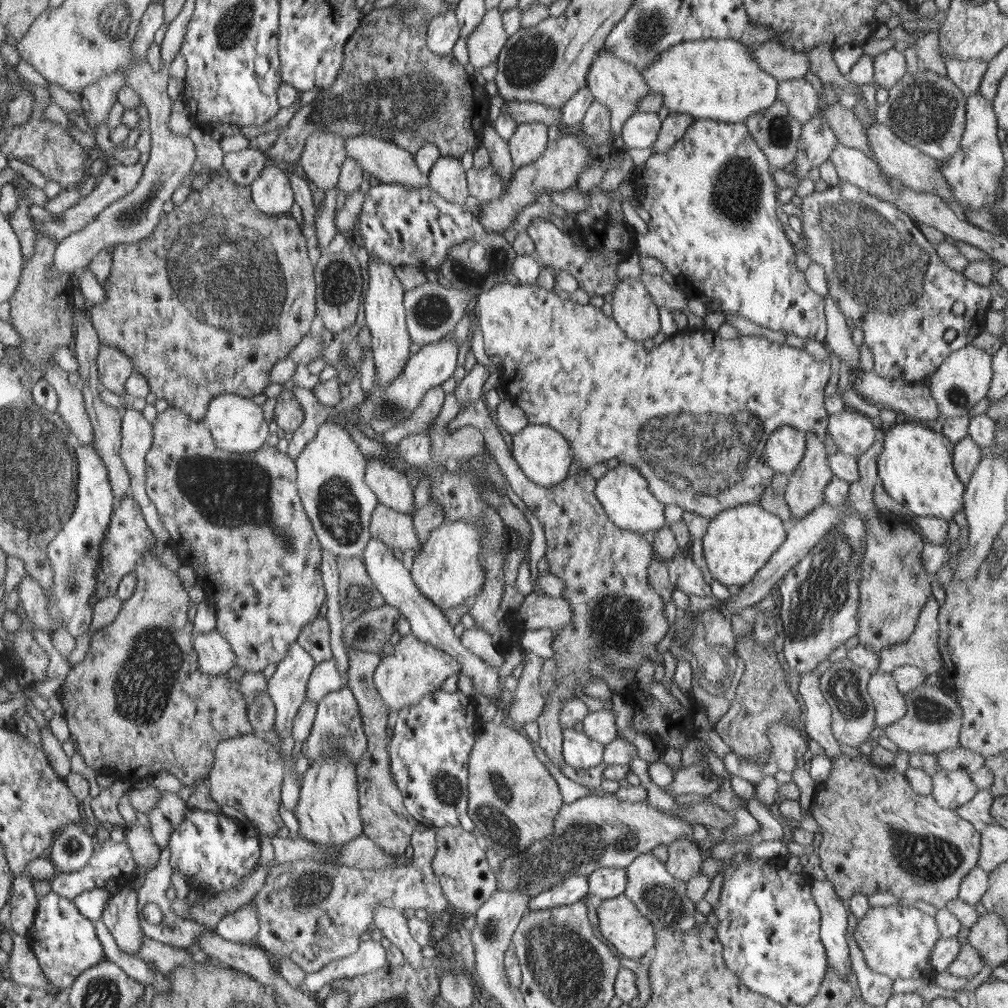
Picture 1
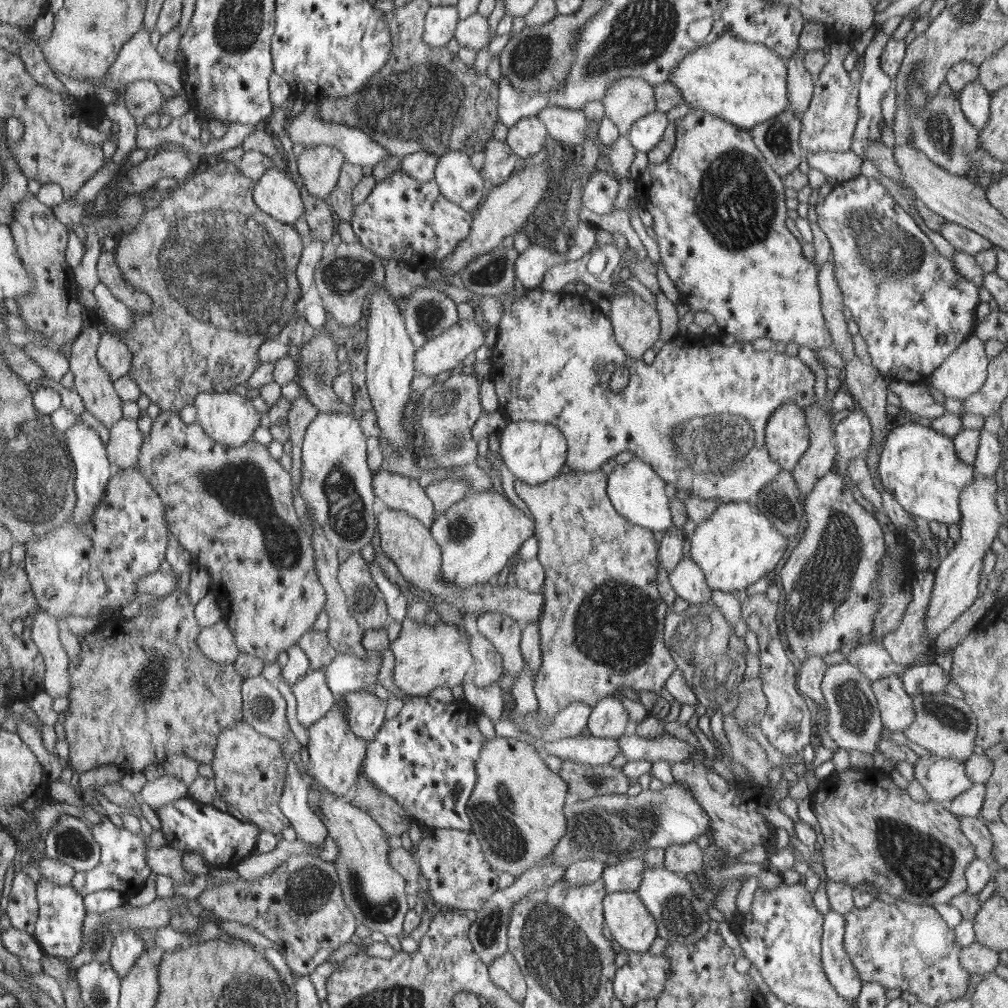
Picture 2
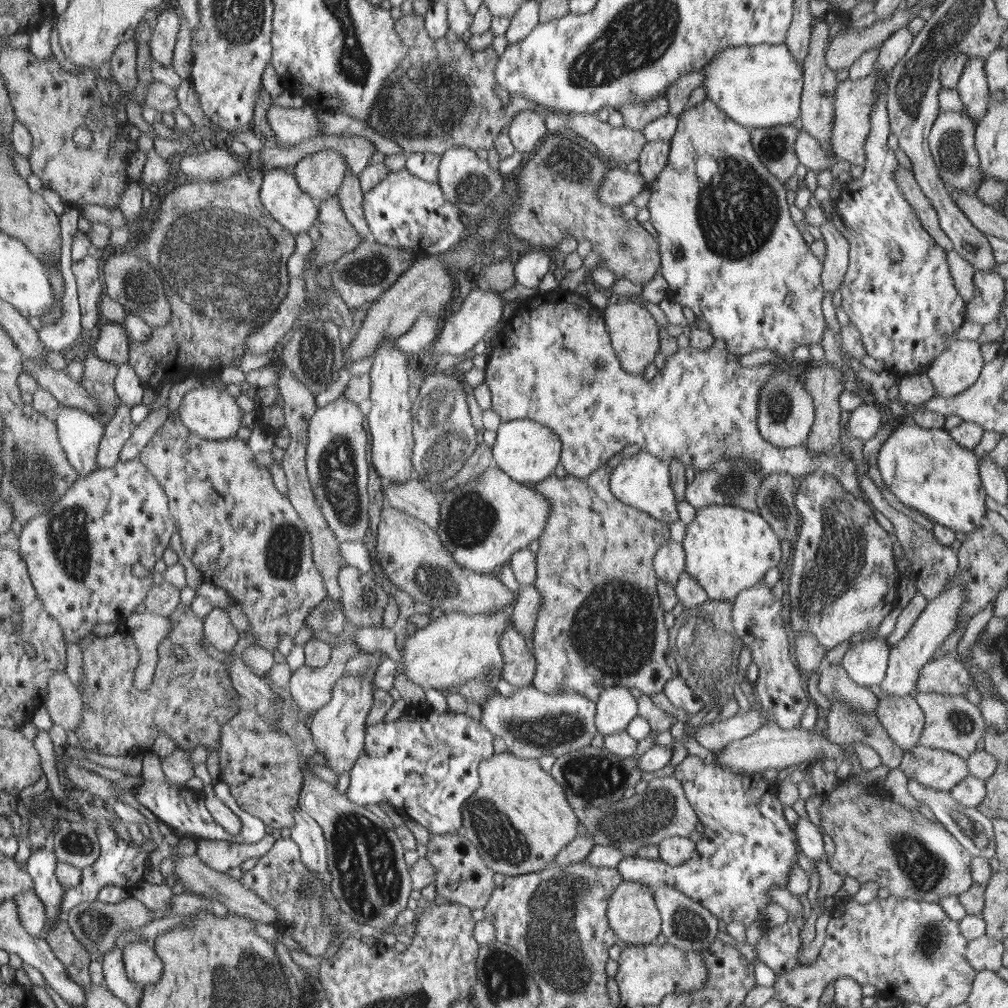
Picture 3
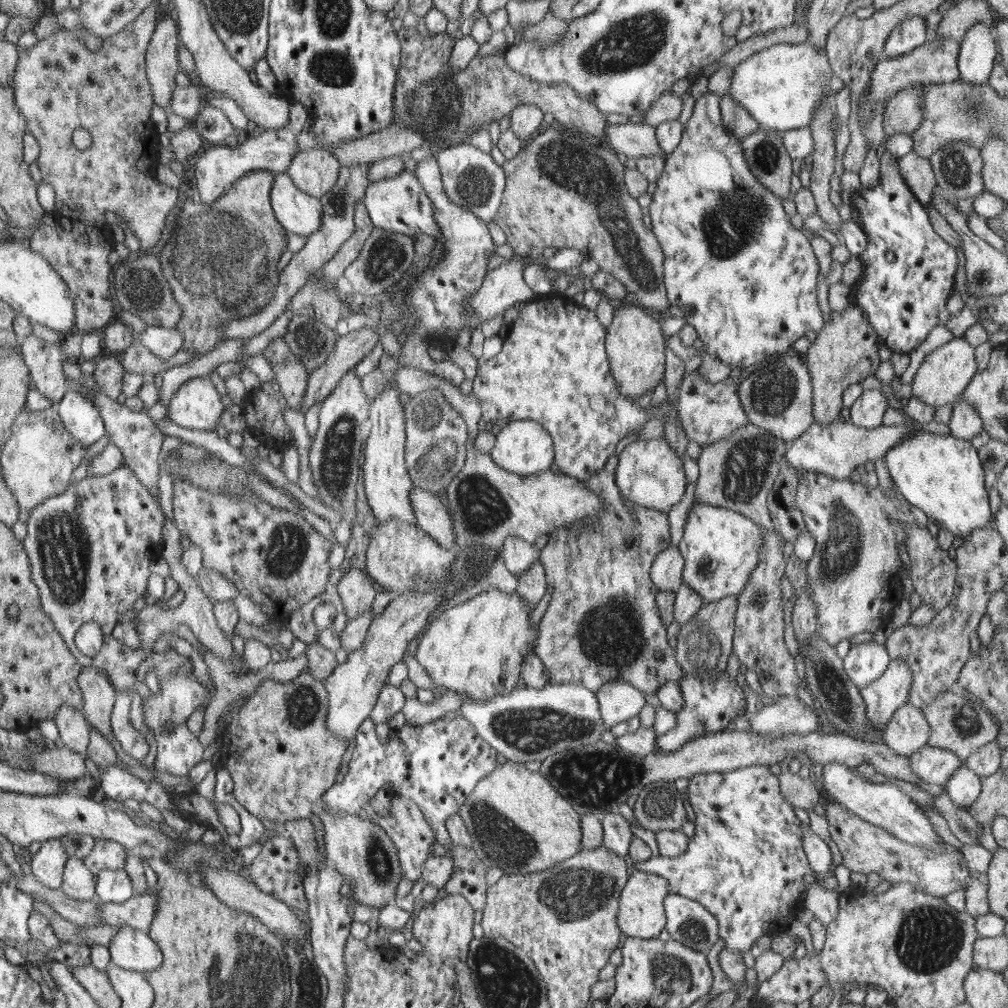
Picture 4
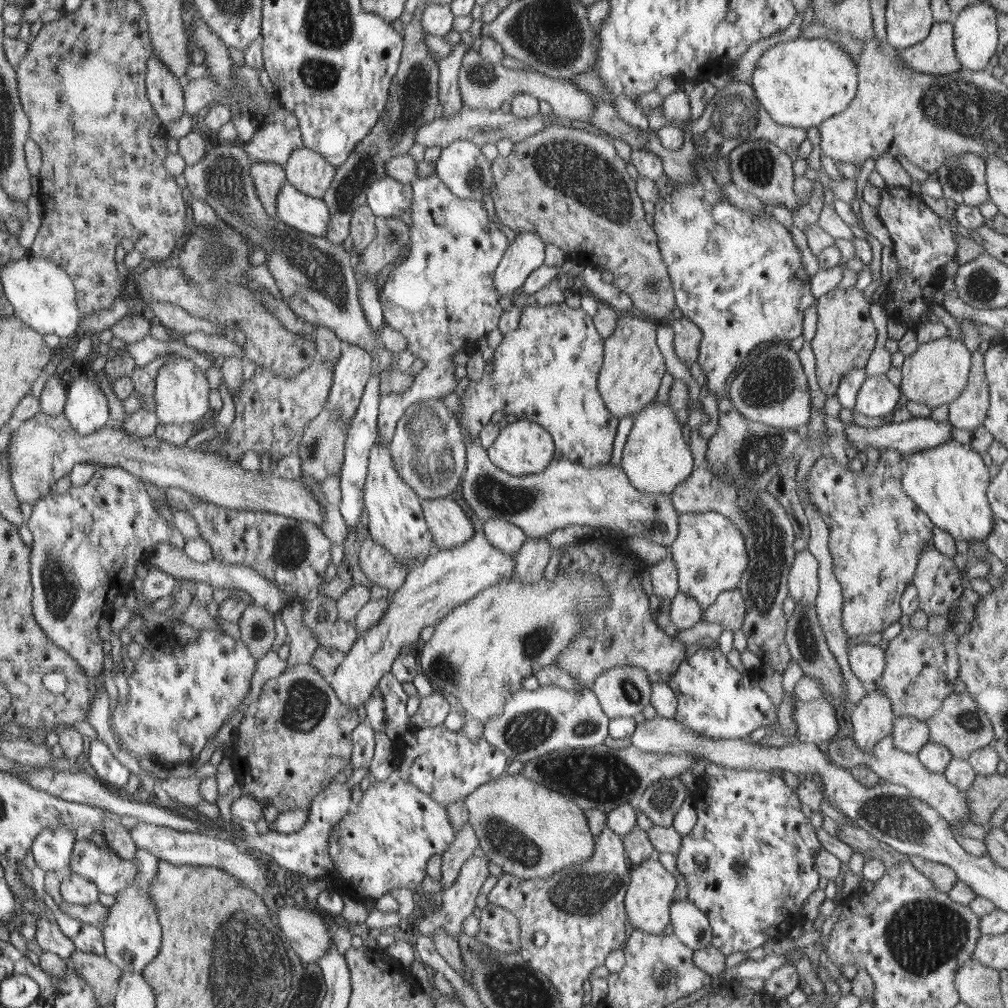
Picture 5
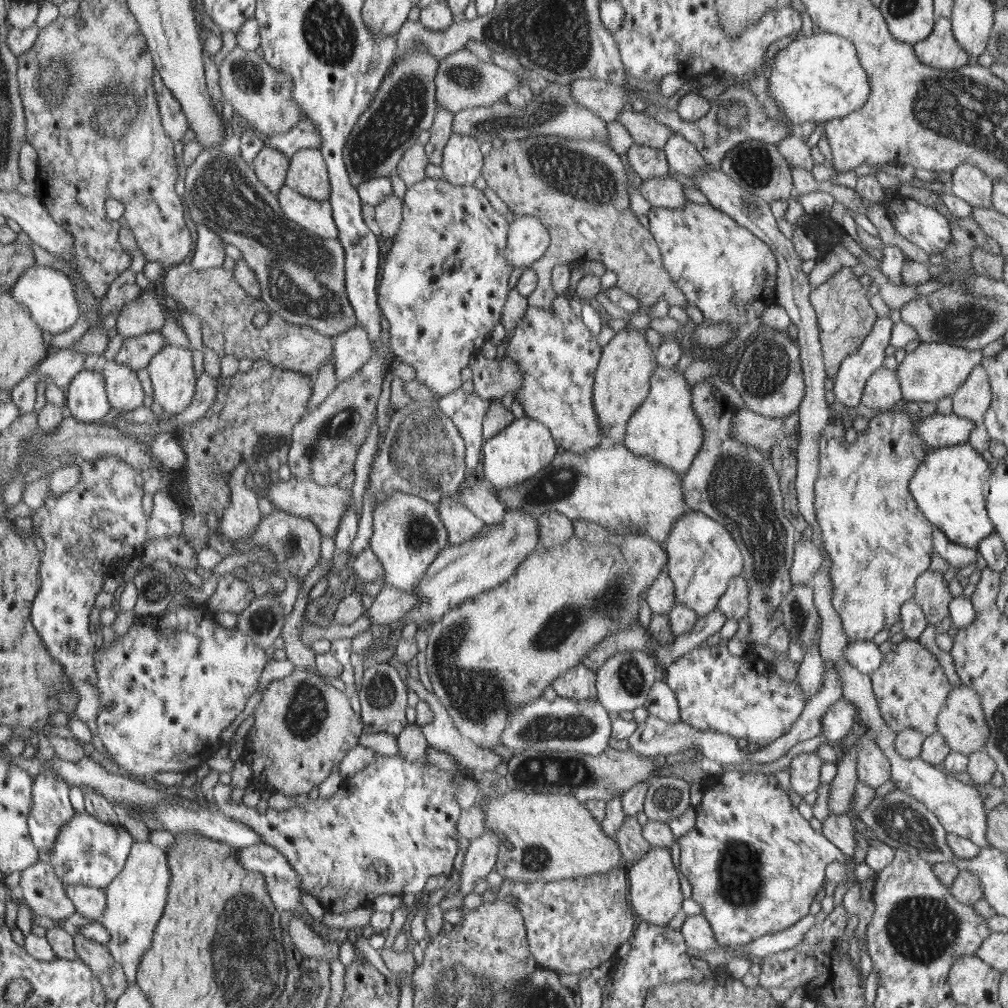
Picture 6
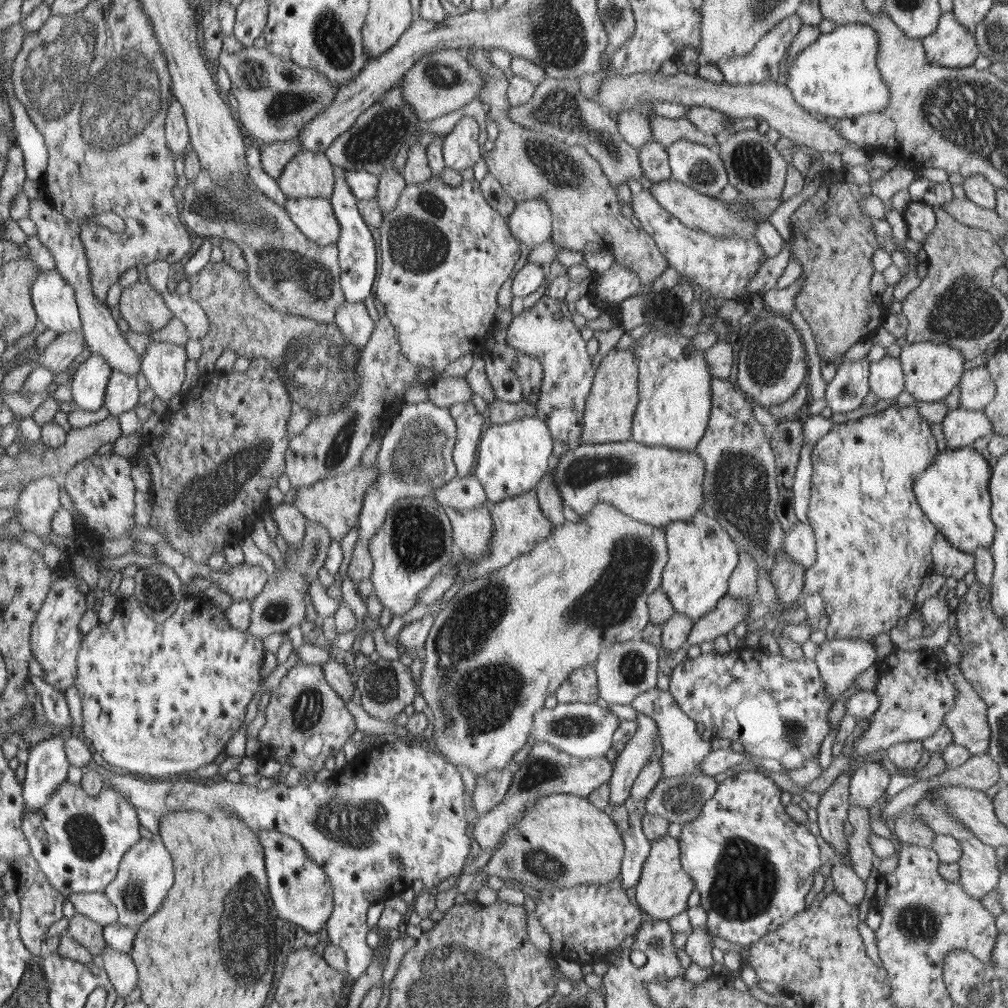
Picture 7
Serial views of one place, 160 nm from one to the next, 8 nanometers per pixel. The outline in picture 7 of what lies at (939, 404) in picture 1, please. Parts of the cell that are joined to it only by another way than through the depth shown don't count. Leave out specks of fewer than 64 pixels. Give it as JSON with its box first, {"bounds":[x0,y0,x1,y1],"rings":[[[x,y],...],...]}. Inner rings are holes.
{"bounds":[899,342,964,402],"rings":[[[917,342],[901,348],[899,363],[902,368],[905,392],[923,402],[942,401],[964,373],[963,356],[959,350],[932,342]]]}

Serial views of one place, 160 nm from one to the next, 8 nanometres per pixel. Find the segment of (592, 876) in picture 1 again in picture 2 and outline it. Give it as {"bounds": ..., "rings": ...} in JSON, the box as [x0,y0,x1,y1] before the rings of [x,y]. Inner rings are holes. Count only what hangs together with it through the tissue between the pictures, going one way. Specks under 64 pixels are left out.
{"bounds":[600,859,645,894],"rings":[[[629,859],[606,865],[600,878],[604,882],[604,894],[635,891],[640,883],[640,874],[645,864],[640,859]]]}

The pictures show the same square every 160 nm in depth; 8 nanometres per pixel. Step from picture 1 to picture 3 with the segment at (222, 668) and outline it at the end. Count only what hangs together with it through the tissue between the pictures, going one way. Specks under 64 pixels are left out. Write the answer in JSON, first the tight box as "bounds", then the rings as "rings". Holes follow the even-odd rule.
{"bounds":[202,608,238,652],"rings":[[[212,608],[202,619],[204,622],[205,640],[219,652],[230,652],[236,648],[238,642],[237,631],[229,620],[227,611]]]}

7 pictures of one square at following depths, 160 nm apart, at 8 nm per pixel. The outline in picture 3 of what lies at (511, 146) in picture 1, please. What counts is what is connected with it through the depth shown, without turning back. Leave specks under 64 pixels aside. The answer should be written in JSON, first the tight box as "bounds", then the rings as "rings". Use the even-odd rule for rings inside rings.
{"bounds":[508,109,547,152],"rings":[[[521,109],[508,124],[508,137],[514,150],[531,152],[547,135],[544,117],[529,109]]]}

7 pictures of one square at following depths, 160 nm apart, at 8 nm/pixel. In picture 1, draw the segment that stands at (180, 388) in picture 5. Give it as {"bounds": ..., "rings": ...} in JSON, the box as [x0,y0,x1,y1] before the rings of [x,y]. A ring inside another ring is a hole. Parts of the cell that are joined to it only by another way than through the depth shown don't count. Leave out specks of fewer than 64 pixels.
{"bounds":[201,394,267,453],"rings":[[[221,394],[213,397],[201,422],[208,428],[212,442],[222,451],[231,453],[255,452],[260,449],[267,438],[267,422],[263,411],[251,399],[234,395]]]}

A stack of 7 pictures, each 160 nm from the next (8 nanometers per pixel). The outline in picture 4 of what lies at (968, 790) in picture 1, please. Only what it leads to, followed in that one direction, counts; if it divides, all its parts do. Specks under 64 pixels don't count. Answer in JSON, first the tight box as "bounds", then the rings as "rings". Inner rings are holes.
{"bounds":[908,745,961,785],"rings":[[[923,745],[908,756],[911,773],[927,784],[945,785],[949,777],[961,767],[961,759],[954,752]]]}

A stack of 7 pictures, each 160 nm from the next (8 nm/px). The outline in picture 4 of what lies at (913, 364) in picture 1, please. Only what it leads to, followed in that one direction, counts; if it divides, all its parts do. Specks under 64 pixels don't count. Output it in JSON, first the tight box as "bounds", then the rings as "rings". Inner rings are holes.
{"bounds":[848,149,957,353],"rings":[[[887,149],[881,154],[877,182],[872,188],[857,189],[849,194],[849,203],[858,215],[858,224],[866,236],[865,248],[858,254],[862,273],[859,282],[850,286],[848,303],[861,309],[869,327],[877,337],[883,353],[911,353],[925,340],[935,326],[944,325],[950,318],[945,301],[953,292],[957,258],[955,249],[933,232],[926,210],[901,178],[895,156]]]}

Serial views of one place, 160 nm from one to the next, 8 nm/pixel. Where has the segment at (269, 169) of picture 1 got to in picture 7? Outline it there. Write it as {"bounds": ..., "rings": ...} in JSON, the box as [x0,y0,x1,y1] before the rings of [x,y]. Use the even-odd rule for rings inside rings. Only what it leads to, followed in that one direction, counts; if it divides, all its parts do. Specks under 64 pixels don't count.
{"bounds":[284,197,340,246],"rings":[[[285,197],[284,209],[297,228],[321,246],[335,243],[340,236],[330,199]]]}

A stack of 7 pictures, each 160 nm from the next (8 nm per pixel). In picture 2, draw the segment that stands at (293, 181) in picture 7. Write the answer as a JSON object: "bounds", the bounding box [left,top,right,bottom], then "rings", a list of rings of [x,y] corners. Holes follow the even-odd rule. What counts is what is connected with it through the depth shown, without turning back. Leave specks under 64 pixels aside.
{"bounds":[296,145,344,199],"rings":[[[309,145],[297,149],[296,166],[307,192],[318,199],[327,198],[336,188],[344,155],[331,145]]]}

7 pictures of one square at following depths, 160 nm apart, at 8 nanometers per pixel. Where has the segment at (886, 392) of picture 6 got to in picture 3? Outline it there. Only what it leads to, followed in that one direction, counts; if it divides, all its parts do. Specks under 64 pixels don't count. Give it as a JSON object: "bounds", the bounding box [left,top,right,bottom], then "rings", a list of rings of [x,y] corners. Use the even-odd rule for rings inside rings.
{"bounds":[845,400,881,440],"rings":[[[864,400],[857,408],[854,408],[845,424],[845,433],[859,440],[869,440],[878,432],[881,416],[877,411],[876,402]]]}

